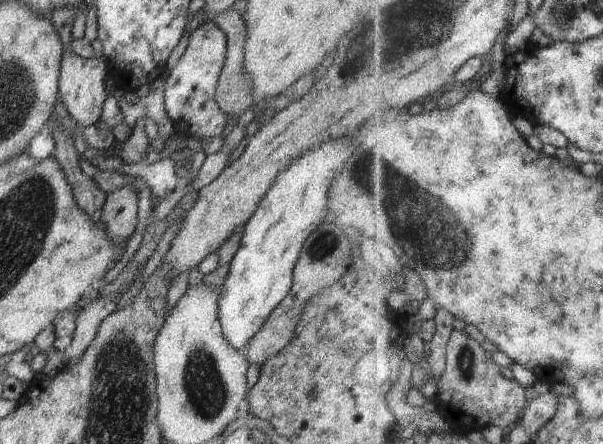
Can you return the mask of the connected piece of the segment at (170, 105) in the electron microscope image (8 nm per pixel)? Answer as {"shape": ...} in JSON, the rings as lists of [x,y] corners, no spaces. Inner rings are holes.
{"shape":[[[204,20],[198,23],[178,65],[166,75],[164,85],[164,107],[178,133],[188,133],[186,137],[200,140],[220,138],[225,134],[224,126],[228,117],[218,107],[215,93],[222,66],[226,61],[226,52],[227,39],[224,31],[213,21]]]}

